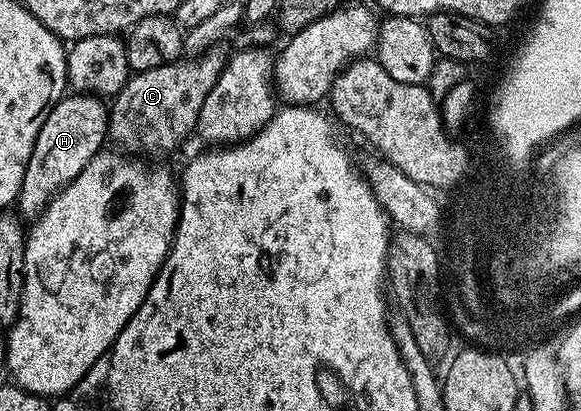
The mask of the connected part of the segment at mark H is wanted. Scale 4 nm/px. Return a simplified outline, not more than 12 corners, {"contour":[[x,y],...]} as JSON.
{"contour":[[107,102],[54,104],[16,202],[37,219],[108,141]]}

